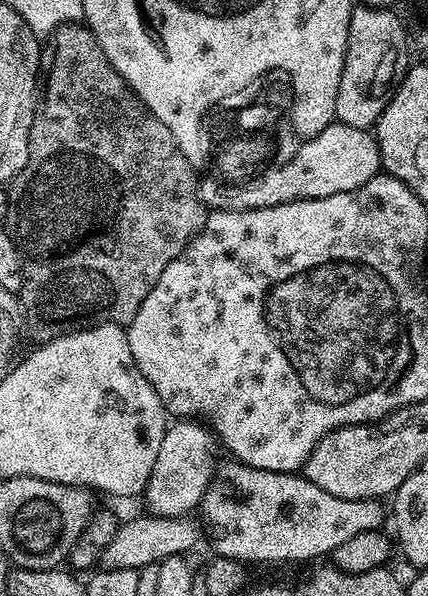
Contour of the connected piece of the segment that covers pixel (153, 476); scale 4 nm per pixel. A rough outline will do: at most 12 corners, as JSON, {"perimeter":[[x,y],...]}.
{"perimeter":[[200,421],[165,430],[142,492],[147,510],[188,517],[218,466]]}

